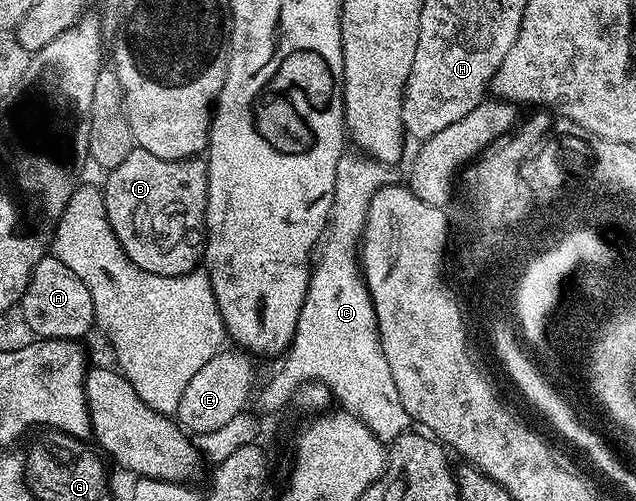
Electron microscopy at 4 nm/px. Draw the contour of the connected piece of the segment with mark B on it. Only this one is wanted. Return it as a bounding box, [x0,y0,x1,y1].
[102,146,208,275]

